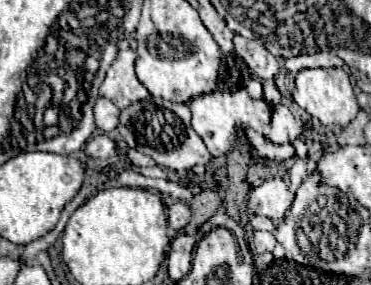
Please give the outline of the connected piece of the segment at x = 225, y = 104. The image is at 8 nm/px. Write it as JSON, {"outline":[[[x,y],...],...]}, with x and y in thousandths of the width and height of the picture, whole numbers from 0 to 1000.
{"outline":[[[644,312],[633,326],[596,326],[596,319],[553,326],[553,333],[536,333],[536,340],[520,340],[515,354],[504,354],[504,375],[515,382],[515,446],[547,488],[547,502],[558,509],[558,523],[574,551],[606,544],[628,516],[623,495],[633,488],[639,446],[650,446],[650,453],[682,446],[682,453],[704,460],[709,474],[725,474],[730,375],[709,347],[698,347],[698,354],[671,347],[671,333],[655,312]]]}

